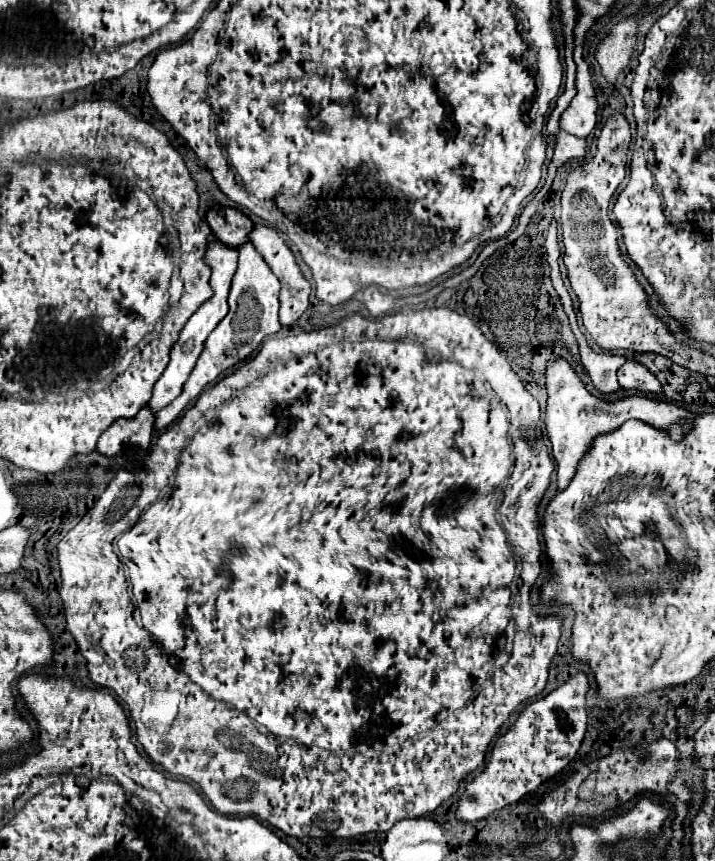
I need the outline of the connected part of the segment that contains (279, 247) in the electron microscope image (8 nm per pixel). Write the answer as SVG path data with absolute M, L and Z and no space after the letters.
M255 223L253 231L249 233L249 241L257 247L257 251L263 255L263 259L269 263L269 267L273 269L273 273L279 277L281 281L281 309L279 309L279 321L281 325L291 325L295 323L303 313L305 309L309 307L309 293L311 293L311 283L303 277L301 273L301 267L293 255L293 251L285 245L285 241L277 235L275 229L269 229L269 227L263 227L259 223Z

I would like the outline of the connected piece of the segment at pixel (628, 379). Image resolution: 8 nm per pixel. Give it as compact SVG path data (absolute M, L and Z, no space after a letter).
M627 359L625 365L619 369L619 385L623 389L639 389L645 393L661 393L661 383L657 377L639 361Z

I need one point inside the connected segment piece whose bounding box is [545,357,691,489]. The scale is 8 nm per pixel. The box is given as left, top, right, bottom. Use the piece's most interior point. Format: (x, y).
(573, 416)

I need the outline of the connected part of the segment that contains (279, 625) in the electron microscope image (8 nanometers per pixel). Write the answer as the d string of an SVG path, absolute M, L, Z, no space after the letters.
M433 307L433 309L419 309L419 311L405 309L405 311L399 311L399 313L385 315L381 319L373 320L355 313L351 317L347 317L347 319L343 319L337 325L333 325L333 327L325 327L325 329L319 329L319 331L305 331L301 335L295 335L295 337L289 335L285 339L265 339L265 343L259 347L259 351L247 363L237 367L231 375L225 375L209 391L199 395L199 399L195 403L199 403L199 405L189 407L173 425L169 425L159 435L157 443L153 445L153 451L143 453L141 457L135 457L135 461L139 461L139 467L121 467L117 471L117 475L109 481L109 485L103 491L103 495L99 497L99 501L93 505L93 509L59 543L59 567L61 567L61 579L63 579L63 585L61 585L59 593L61 593L63 605L65 605L67 629L71 631L71 635L75 637L83 657L87 659L87 669L89 669L91 681L97 687L115 691L127 703L129 713L131 713L131 717L135 721L137 741L145 747L147 755L155 763L159 763L165 771L169 771L171 775L195 781L203 789L203 793L209 797L213 807L217 811L221 811L221 813L253 815L253 817L257 817L257 819L285 831L291 837L305 837L305 835L329 837L331 835L331 837L343 837L343 839L363 835L363 833L373 833L373 831L389 831L401 819L423 817L427 813L433 813L443 801L447 801L463 785L463 781L477 767L481 767L485 763L485 755L487 755L487 749L489 749L493 737L497 737L499 729L505 725L505 721L511 717L511 713L521 703L529 701L531 697L535 697L535 695L539 695L543 691L543 687L545 687L548 680L549 663L551 663L555 651L557 651L557 641L559 641L559 635L561 635L559 633L561 621L557 617L537 617L532 612L530 600L530 591L535 585L535 579L537 579L539 567L541 567L541 545L539 545L539 539L537 539L537 535L539 535L539 529L537 529L537 503L541 501L545 489L549 487L551 473L555 469L555 461L549 455L547 445L543 441L537 399L525 389L521 379L513 373L513 369L511 369L509 361L505 359L505 355L481 333L481 329L469 317L459 315L459 313L455 313L451 309L445 309L445 307L443 309Z

